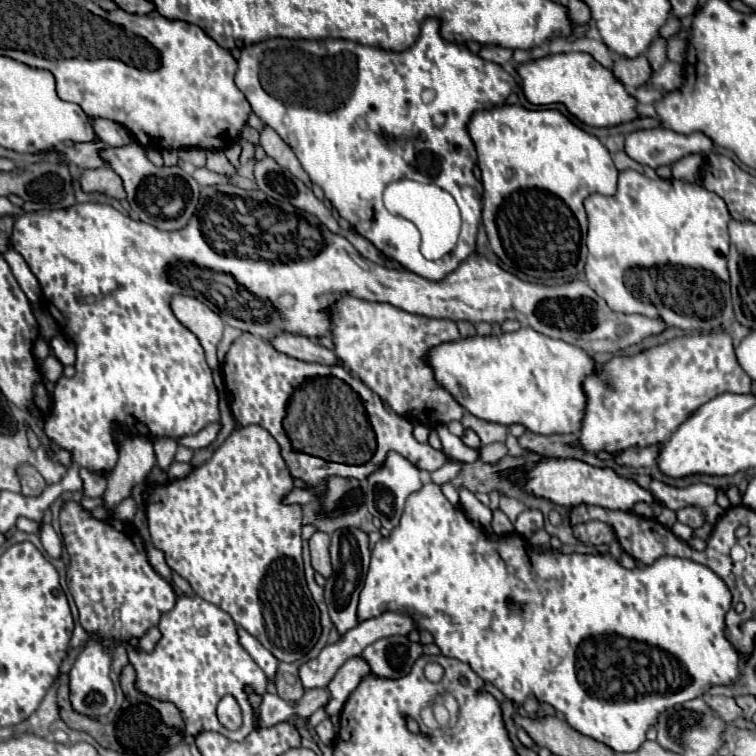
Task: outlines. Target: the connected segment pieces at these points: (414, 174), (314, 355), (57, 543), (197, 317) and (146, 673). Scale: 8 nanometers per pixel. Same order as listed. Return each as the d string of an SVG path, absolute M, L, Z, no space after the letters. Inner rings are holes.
M426 19L418 41L402 53L388 53L346 39L268 39L242 49L236 73L236 85L246 95L252 111L294 151L310 181L324 191L326 199L330 199L330 203L338 209L340 217L344 217L382 255L396 259L404 265L404 269L426 279L444 279L444 275L452 273L464 261L464 237L476 237L478 231L482 183L472 173L476 165L476 151L466 131L466 123L474 111L504 105L516 85L514 77L500 65L480 59L470 53L466 45L444 41L438 27L438 19ZM426 89L436 93L430 103L422 101L422 93ZM398 179L434 183L456 199L464 223L458 247L444 259L436 263L426 261L418 247L418 231L404 229L404 217L388 215L388 209L382 205L382 191L388 183Z
M272 337L272 339L268 339L268 343L276 351L280 351L288 357L300 359L300 361L322 363L322 365L338 365L338 359L330 349L326 349L318 343L312 343L308 337Z
M42 523L42 525L40 525L40 541L42 541L46 553L48 553L52 559L58 559L58 557L60 557L60 553L62 553L62 541L60 541L60 537L56 535L56 531L52 529L52 525L48 525L48 523Z
M174 295L170 307L176 319L198 337L200 345L204 347L208 367L216 369L218 367L217 345L224 331L224 323L220 315L214 313L202 301L188 295Z
M180 595L174 609L162 615L158 629L162 637L152 653L128 647L128 659L136 669L136 689L152 699L174 703L184 719L186 735L216 731L230 741L242 741L254 729L254 707L246 687L252 687L256 695L264 695L268 679L240 645L232 617L198 595ZM224 695L232 695L242 709L244 723L234 733L216 719L216 705Z

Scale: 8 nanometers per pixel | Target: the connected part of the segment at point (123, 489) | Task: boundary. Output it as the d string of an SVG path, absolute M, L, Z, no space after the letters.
M140 435L126 437L120 447L120 459L112 471L106 473L108 487L102 495L106 511L114 511L120 501L130 495L130 489L138 483L144 483L148 471L156 465L156 455L152 441Z

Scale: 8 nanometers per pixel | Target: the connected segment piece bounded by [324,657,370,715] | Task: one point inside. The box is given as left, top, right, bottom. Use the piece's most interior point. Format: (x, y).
(348, 677)

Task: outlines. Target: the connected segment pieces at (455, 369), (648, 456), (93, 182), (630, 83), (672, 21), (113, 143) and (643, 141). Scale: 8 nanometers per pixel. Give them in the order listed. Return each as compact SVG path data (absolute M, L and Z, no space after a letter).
M522 327L514 333L488 335L488 337L466 337L452 343L440 343L430 347L426 353L426 363L434 371L436 383L446 389L456 403L460 403L468 413L488 423L498 423L510 427L512 423L524 425L532 433L578 433L580 421L586 407L586 397L582 391L582 381L594 371L592 357L576 345L568 345L560 339L540 335L530 327Z
M658 445L646 449L626 449L614 457L614 461L622 467L654 467L658 457Z
M110 167L100 169L86 169L80 177L80 185L84 193L104 193L114 199L124 199L124 187L120 177Z
M638 55L636 59L616 57L612 73L614 73L616 79L620 79L620 83L624 83L624 87L632 87L632 89L646 83L652 75L650 63L646 63L644 55Z
M670 17L670 19L664 23L664 27L658 31L658 37L668 39L668 37L672 37L678 29L680 29L680 21L678 21L676 17Z
M94 119L94 131L100 139L104 139L106 145L110 147L122 147L122 145L128 145L134 141L134 137L128 133L126 137L126 129L120 125L120 123L114 123L110 119Z
M638 129L626 137L626 153L652 169L660 165L672 165L674 161L692 153L712 153L714 143L704 133L696 131L680 135L670 129Z

